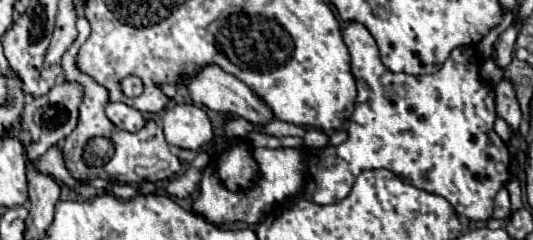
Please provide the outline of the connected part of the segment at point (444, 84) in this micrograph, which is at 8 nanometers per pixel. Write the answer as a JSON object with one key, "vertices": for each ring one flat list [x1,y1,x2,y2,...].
{"vertices":[[351,22,343,32,343,40,349,48,351,74,357,82,355,112,351,114,353,124,349,124,349,138,343,144,325,146,323,150,303,150,309,170,305,198,315,198,317,204,335,204,349,194,361,170,383,168,401,176,401,180,409,182,415,188,443,196,457,214,469,220,489,220,493,214,495,194,509,180,509,150,493,130,493,122,497,118,495,92,479,78,479,60,475,58,473,48,455,48,441,70,437,70,435,74,411,76,393,74,383,66,377,44,363,24]]}

